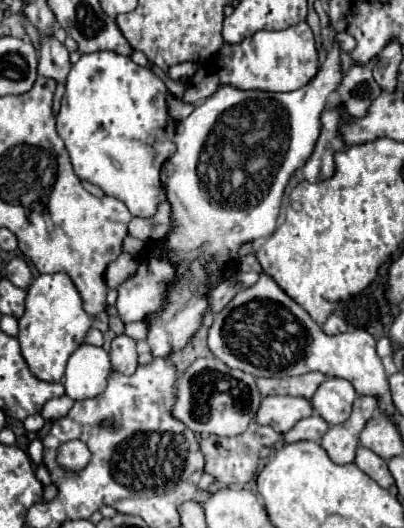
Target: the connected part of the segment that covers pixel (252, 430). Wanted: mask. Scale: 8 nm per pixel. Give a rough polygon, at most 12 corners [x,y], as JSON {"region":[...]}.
{"region":[[250,422],[234,436],[200,440],[204,472],[244,486],[258,470],[258,452],[282,434]]}

